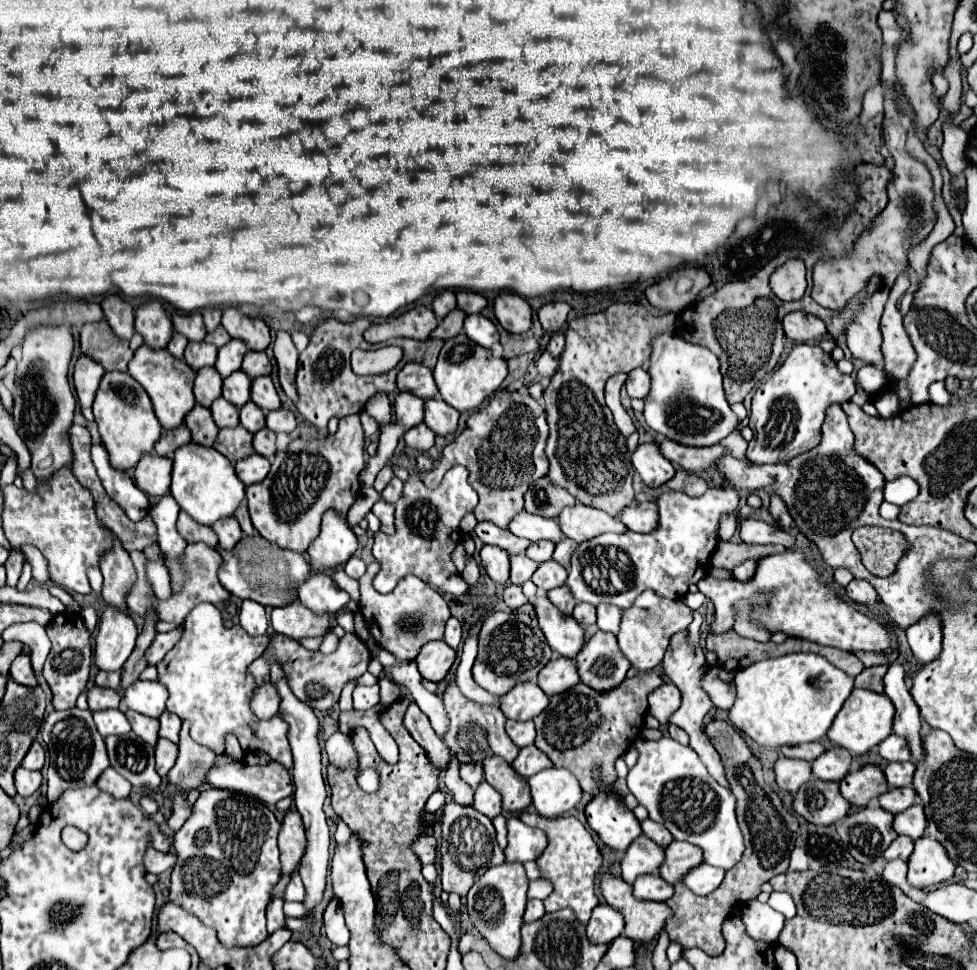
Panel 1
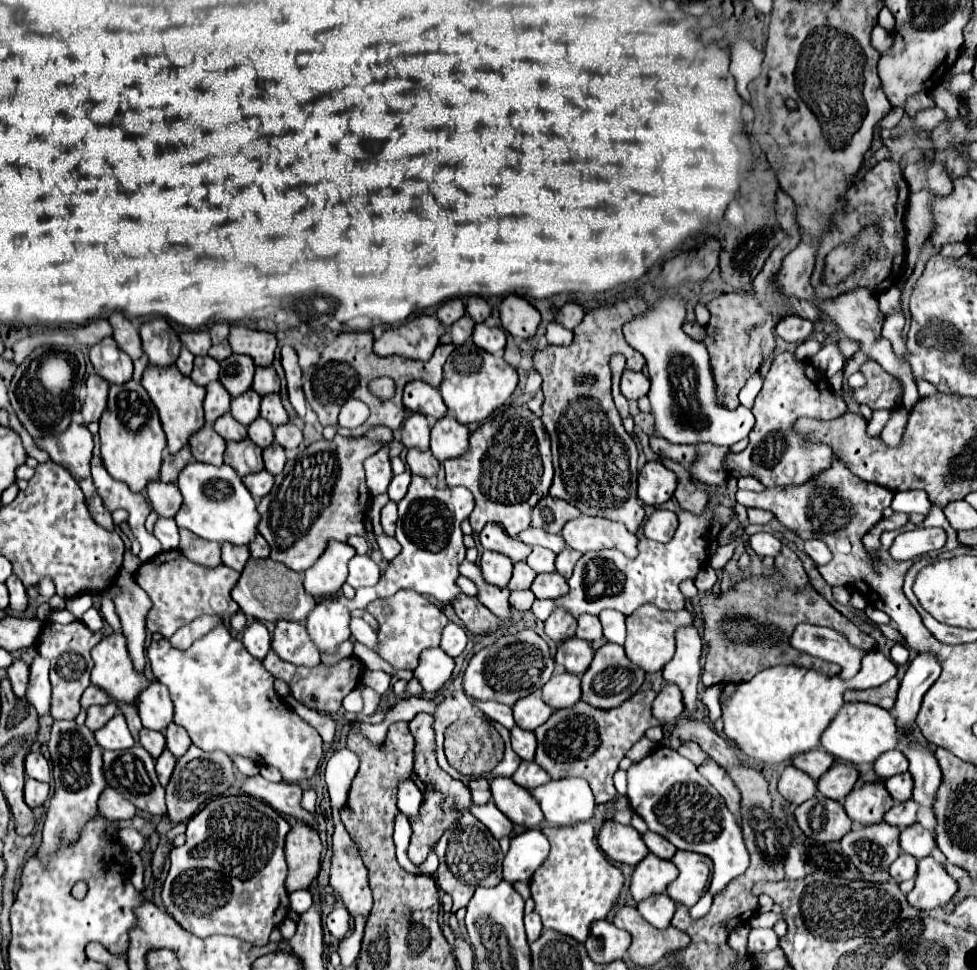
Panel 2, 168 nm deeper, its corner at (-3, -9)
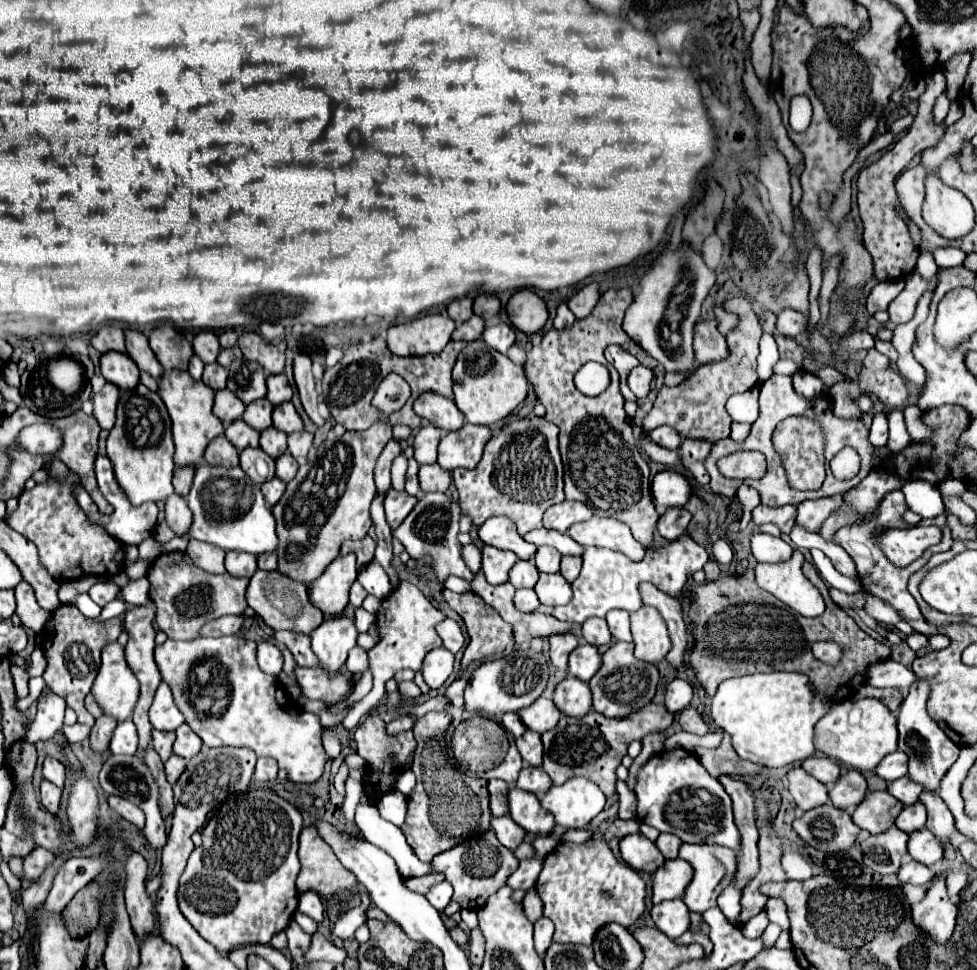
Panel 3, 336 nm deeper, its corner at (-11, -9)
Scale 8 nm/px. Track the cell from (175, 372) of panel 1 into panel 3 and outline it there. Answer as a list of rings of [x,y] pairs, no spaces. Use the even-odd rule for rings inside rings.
[[[169,370],[159,380],[159,396],[165,402],[171,422],[173,422],[173,440],[175,440],[175,466],[197,466],[203,462],[207,444],[223,434],[221,420],[211,412],[215,392],[203,382],[193,380],[187,372]]]

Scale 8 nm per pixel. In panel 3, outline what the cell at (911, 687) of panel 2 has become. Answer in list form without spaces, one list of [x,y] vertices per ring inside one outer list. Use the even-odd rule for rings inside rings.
[[[925,680],[913,682],[907,698],[901,704],[901,712],[899,712],[899,724],[897,724],[897,728],[899,728],[899,750],[903,750],[909,756],[907,778],[911,782],[921,784],[929,792],[937,792],[941,778],[947,774],[947,770],[959,758],[959,746],[955,746],[945,736],[945,732],[937,726],[937,722],[929,718],[929,714],[925,710],[927,698],[929,698],[929,684]]]

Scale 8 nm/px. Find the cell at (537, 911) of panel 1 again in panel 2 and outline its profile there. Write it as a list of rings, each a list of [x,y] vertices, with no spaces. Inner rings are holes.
[[[531,912],[531,914],[525,916],[525,930],[527,930],[527,940],[529,940],[529,942],[535,942],[535,940],[539,938],[539,934],[541,934],[541,930],[543,930],[539,914]]]

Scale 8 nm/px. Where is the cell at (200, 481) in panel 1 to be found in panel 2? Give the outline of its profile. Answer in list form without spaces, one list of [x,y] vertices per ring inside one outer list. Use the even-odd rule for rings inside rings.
[[[193,460],[179,472],[177,486],[183,494],[183,504],[175,516],[179,528],[187,528],[197,536],[215,542],[249,544],[253,540],[259,524],[259,512],[255,510],[249,490],[231,466],[213,466]]]

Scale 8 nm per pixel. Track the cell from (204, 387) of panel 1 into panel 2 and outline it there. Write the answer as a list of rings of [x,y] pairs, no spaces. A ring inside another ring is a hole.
[[[209,382],[207,386],[207,396],[205,396],[205,402],[203,402],[203,408],[205,408],[205,422],[207,424],[213,424],[219,416],[223,416],[225,412],[229,412],[229,402],[231,402],[231,396],[229,392],[221,386],[221,382]]]

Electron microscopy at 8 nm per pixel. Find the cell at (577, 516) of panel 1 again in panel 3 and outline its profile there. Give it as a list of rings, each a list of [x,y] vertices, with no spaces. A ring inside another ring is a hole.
[[[593,516],[585,522],[573,524],[567,534],[581,546],[603,546],[627,554],[631,560],[639,562],[645,556],[645,548],[633,538],[627,524],[615,518]]]

